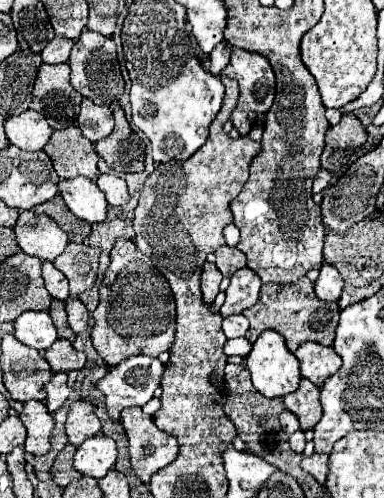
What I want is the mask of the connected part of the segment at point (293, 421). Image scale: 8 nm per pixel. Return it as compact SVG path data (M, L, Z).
M284 410L282 414L280 414L280 424L282 424L282 428L284 428L284 432L290 436L290 434L294 434L296 430L300 430L300 422L298 422L298 418L290 412L290 410Z

